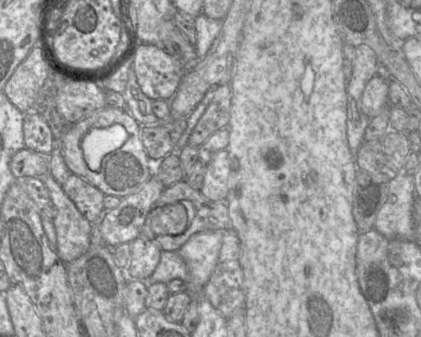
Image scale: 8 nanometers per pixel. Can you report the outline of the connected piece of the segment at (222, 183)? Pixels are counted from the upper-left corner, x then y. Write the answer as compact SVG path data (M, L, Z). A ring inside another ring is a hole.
M227 149L218 151L207 164L201 194L211 201L225 201L229 190L230 168Z

